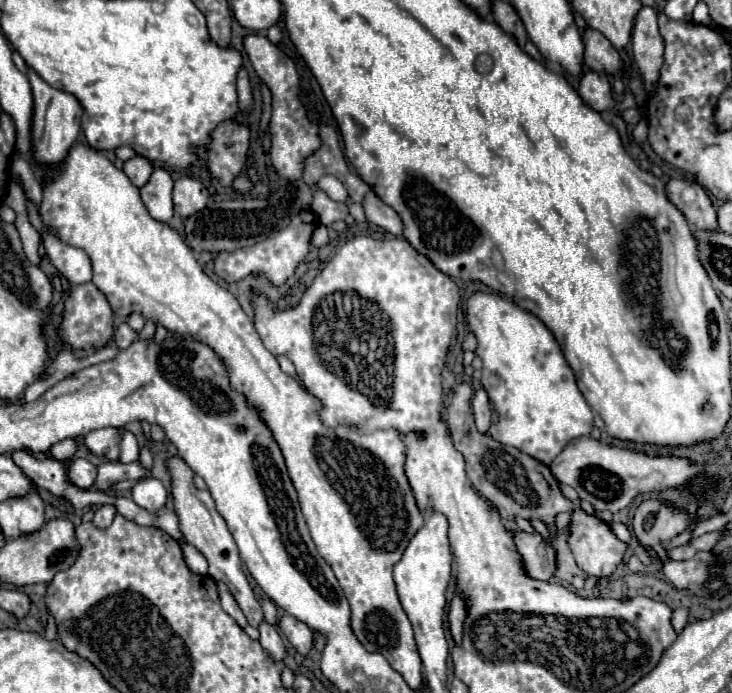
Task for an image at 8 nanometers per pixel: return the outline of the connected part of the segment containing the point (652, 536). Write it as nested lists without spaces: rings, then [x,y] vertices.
[[[644,501],[632,519],[634,535],[638,543],[648,549],[670,541],[678,533],[682,533],[688,525],[688,515],[684,511],[668,509],[660,501]]]

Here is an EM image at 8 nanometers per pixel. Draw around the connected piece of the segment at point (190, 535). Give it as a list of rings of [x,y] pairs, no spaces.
[[[172,457],[170,459],[170,475],[172,475],[172,497],[174,497],[174,511],[176,515],[180,517],[180,531],[184,533],[184,539],[194,545],[208,561],[210,569],[208,569],[208,575],[214,579],[214,581],[222,581],[226,583],[226,587],[230,589],[230,593],[234,595],[236,603],[240,605],[242,613],[246,615],[248,623],[252,627],[258,627],[258,623],[264,619],[262,617],[262,609],[260,609],[260,603],[256,601],[254,597],[254,591],[252,587],[248,585],[248,579],[242,571],[242,561],[238,557],[238,547],[224,523],[224,519],[218,515],[216,507],[214,507],[214,501],[210,497],[210,493],[204,489],[196,489],[192,485],[192,477],[194,473],[186,469],[184,461],[180,457]]]

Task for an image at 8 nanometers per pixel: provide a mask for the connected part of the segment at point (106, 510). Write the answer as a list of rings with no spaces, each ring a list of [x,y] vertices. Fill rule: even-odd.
[[[108,503],[108,505],[102,505],[102,507],[98,507],[98,511],[96,511],[96,515],[94,515],[94,525],[96,527],[108,527],[108,525],[112,525],[112,519],[114,519],[114,515],[116,515],[116,507],[112,505],[112,503]]]

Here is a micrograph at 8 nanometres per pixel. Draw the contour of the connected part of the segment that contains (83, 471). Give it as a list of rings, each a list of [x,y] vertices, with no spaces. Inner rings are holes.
[[[72,457],[68,461],[68,479],[80,487],[80,489],[88,489],[94,485],[96,479],[96,467],[88,461],[88,459],[80,459],[80,457]]]

